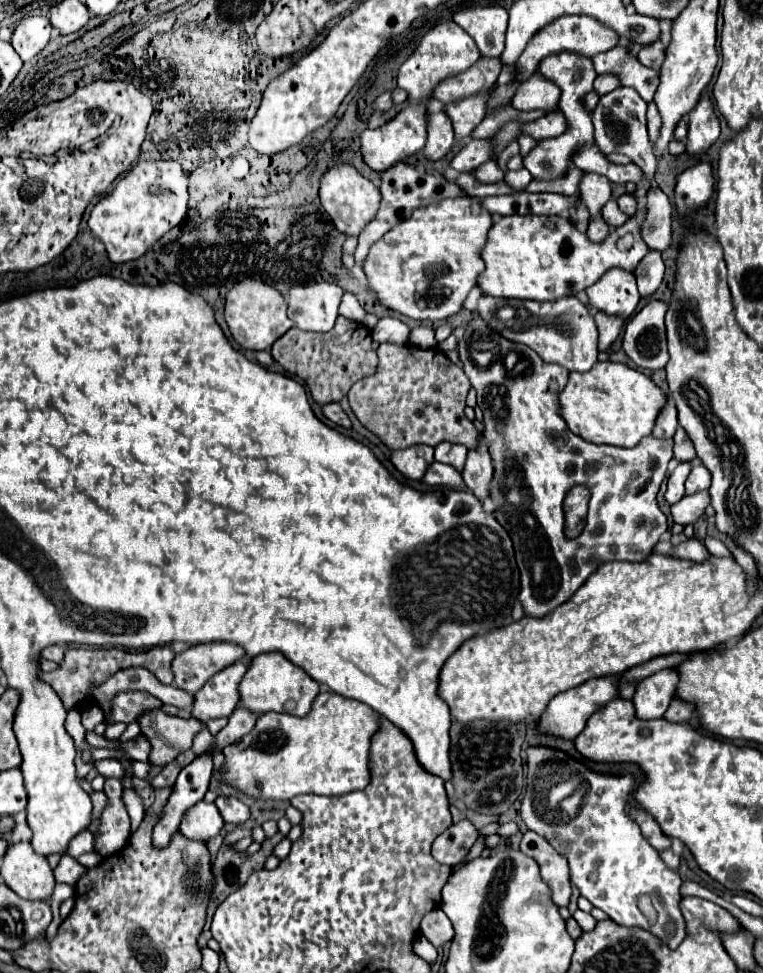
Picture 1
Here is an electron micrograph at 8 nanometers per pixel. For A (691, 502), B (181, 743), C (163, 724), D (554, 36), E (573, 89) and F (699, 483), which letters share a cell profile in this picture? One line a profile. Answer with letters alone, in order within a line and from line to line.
A
B C
D
E
F

